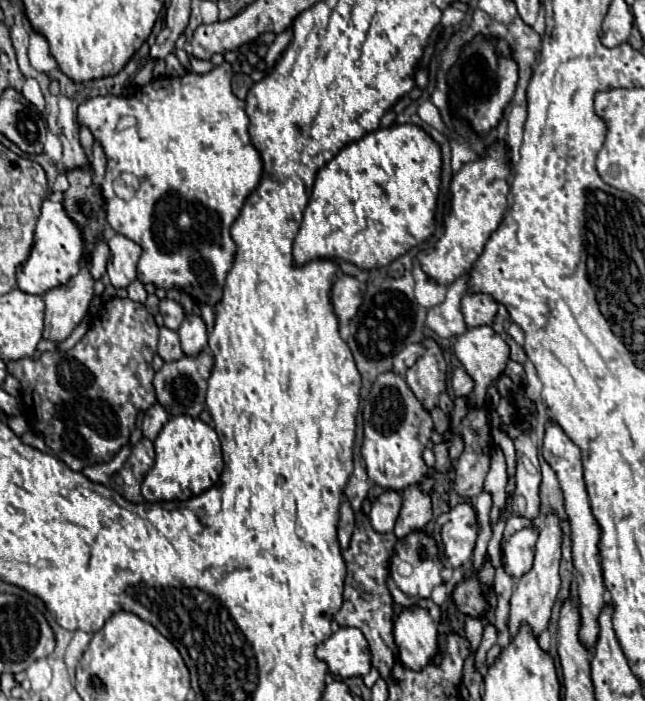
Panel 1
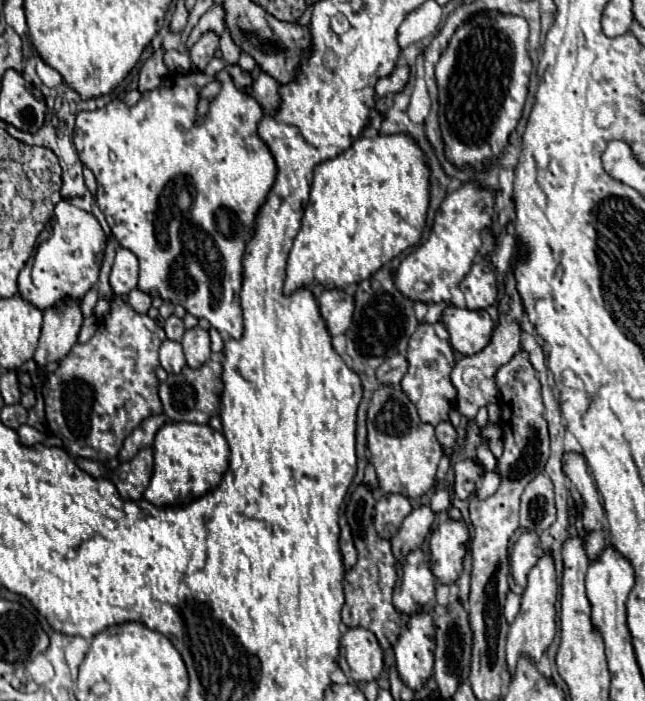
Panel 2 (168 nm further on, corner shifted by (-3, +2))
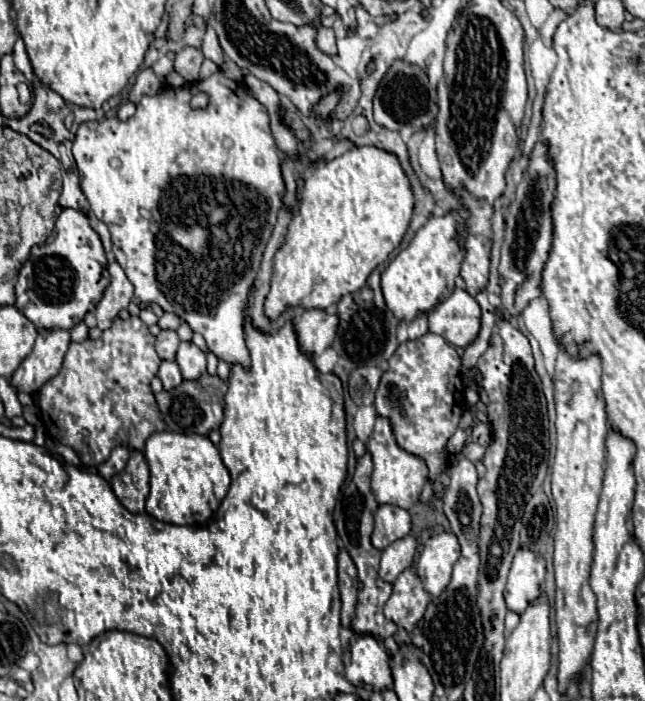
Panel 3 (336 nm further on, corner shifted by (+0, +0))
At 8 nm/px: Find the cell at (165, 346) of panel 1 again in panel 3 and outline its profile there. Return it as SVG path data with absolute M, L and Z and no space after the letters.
M164 359L164 361L160 363L158 377L162 379L166 391L170 391L170 387L178 387L178 383L182 383L182 373L180 373L180 367L178 367L176 361L166 361L166 359Z

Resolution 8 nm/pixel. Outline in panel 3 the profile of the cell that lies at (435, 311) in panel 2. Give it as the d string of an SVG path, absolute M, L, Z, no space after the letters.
M424 313L418 315L414 321L408 323L408 337L410 337L410 339L422 337L426 331L428 331L428 319L426 319Z

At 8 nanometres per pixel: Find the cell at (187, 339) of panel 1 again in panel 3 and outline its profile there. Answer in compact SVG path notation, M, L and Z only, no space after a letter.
M192 341L180 343L176 353L176 363L180 365L184 379L198 379L200 375L206 373L206 355Z

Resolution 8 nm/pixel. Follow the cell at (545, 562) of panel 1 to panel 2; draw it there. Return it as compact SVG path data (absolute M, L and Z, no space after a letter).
M545 553L541 561L531 569L529 573L529 583L521 599L521 611L517 619L511 623L509 637L507 637L507 669L513 675L519 657L527 655L533 663L541 659L541 655L549 649L553 643L557 625L555 625L555 599L557 599L557 581L555 581L555 567L551 553Z

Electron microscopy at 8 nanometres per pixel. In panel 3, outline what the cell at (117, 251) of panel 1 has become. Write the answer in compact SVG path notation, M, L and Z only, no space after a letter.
M112 261L108 265L108 273L110 273L110 285L104 289L104 295L100 299L100 303L96 305L96 319L98 319L98 329L108 329L112 325L112 319L118 315L120 309L126 309L132 293L134 293L134 285L126 279L126 273L122 271L122 267Z

